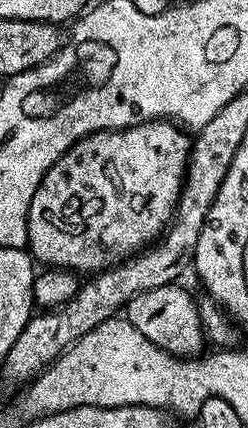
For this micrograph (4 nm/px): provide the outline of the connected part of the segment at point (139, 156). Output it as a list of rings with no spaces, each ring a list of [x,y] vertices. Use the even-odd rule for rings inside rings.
[[[141,120],[138,121],[135,126],[127,126],[124,130],[98,130],[95,134],[88,134],[85,138],[81,138],[65,153],[60,160],[46,172],[43,176],[43,180],[39,184],[39,188],[35,192],[35,196],[31,200],[31,204],[29,205],[29,245],[28,249],[31,251],[34,259],[38,263],[43,263],[46,267],[61,267],[65,270],[72,270],[76,272],[84,272],[83,270],[89,270],[88,272],[100,272],[102,270],[110,269],[116,266],[118,263],[125,261],[130,256],[136,255],[138,251],[142,248],[148,247],[150,244],[156,243],[158,239],[162,237],[163,231],[173,222],[175,218],[175,211],[177,209],[177,202],[181,199],[181,189],[183,187],[183,183],[185,180],[185,173],[187,171],[187,167],[189,165],[189,154],[191,151],[191,138],[190,135],[185,135],[186,131],[182,129],[180,125],[174,124],[169,120]]]

